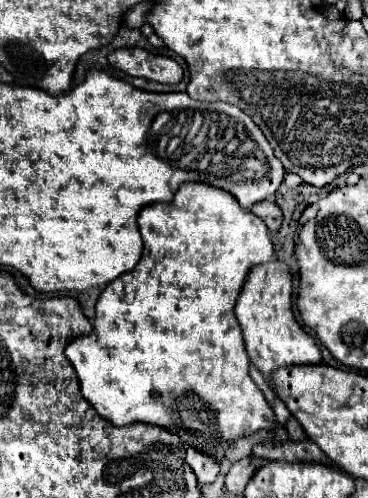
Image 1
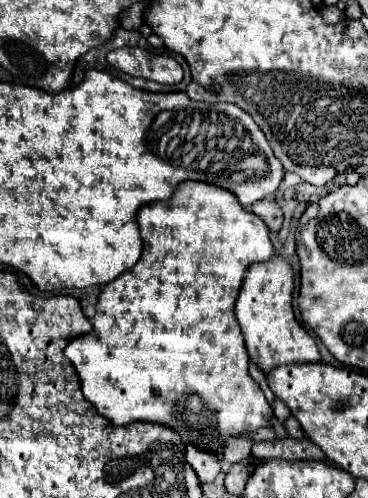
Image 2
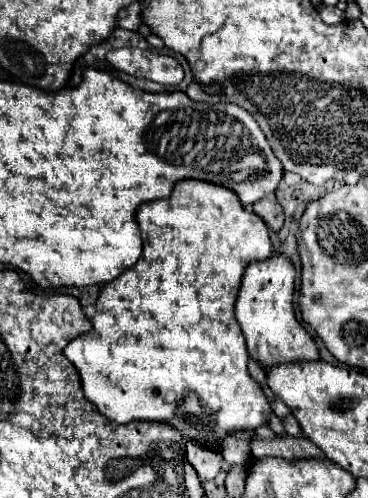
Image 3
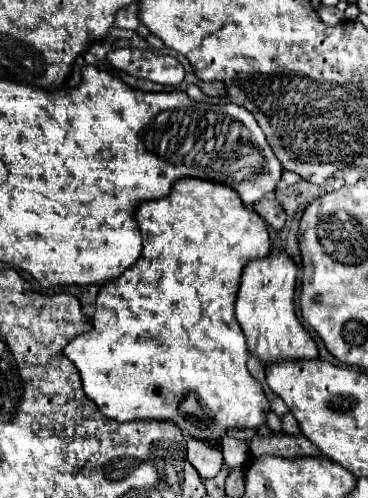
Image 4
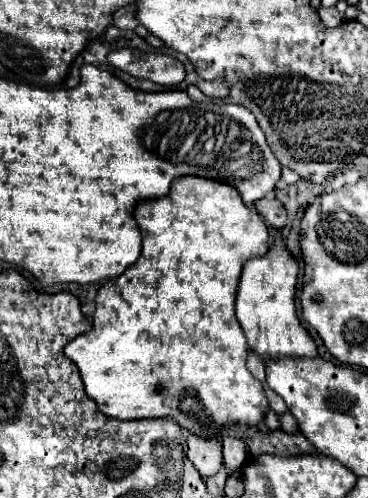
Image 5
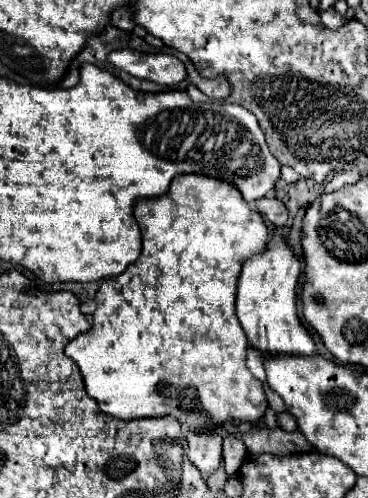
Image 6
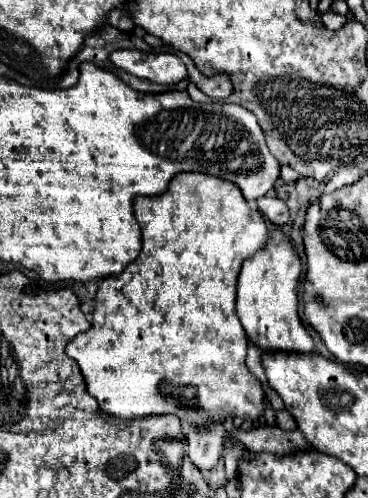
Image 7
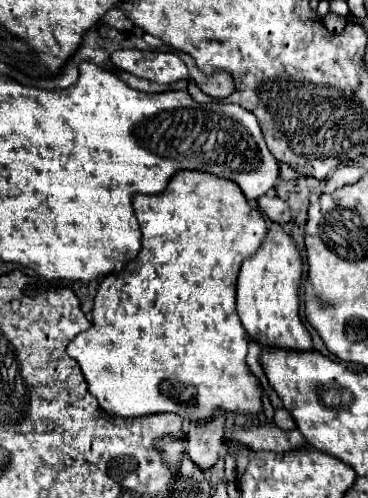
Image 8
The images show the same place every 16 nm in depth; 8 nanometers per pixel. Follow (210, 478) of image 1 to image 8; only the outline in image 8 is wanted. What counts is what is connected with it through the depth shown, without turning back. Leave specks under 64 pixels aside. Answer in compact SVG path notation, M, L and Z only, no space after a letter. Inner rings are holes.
M216 420L216 424L188 428L188 456L202 472L208 472L212 466L216 466L220 458L224 448L224 422L226 420Z

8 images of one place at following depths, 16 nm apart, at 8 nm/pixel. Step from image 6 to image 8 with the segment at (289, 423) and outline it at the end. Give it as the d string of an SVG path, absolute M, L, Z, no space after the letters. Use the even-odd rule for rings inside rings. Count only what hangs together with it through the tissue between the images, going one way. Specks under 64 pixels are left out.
M284 408L276 410L276 414L274 414L274 422L276 422L282 430L294 430L294 428L296 428L294 418L292 418L292 416L288 414L288 410L284 410Z

